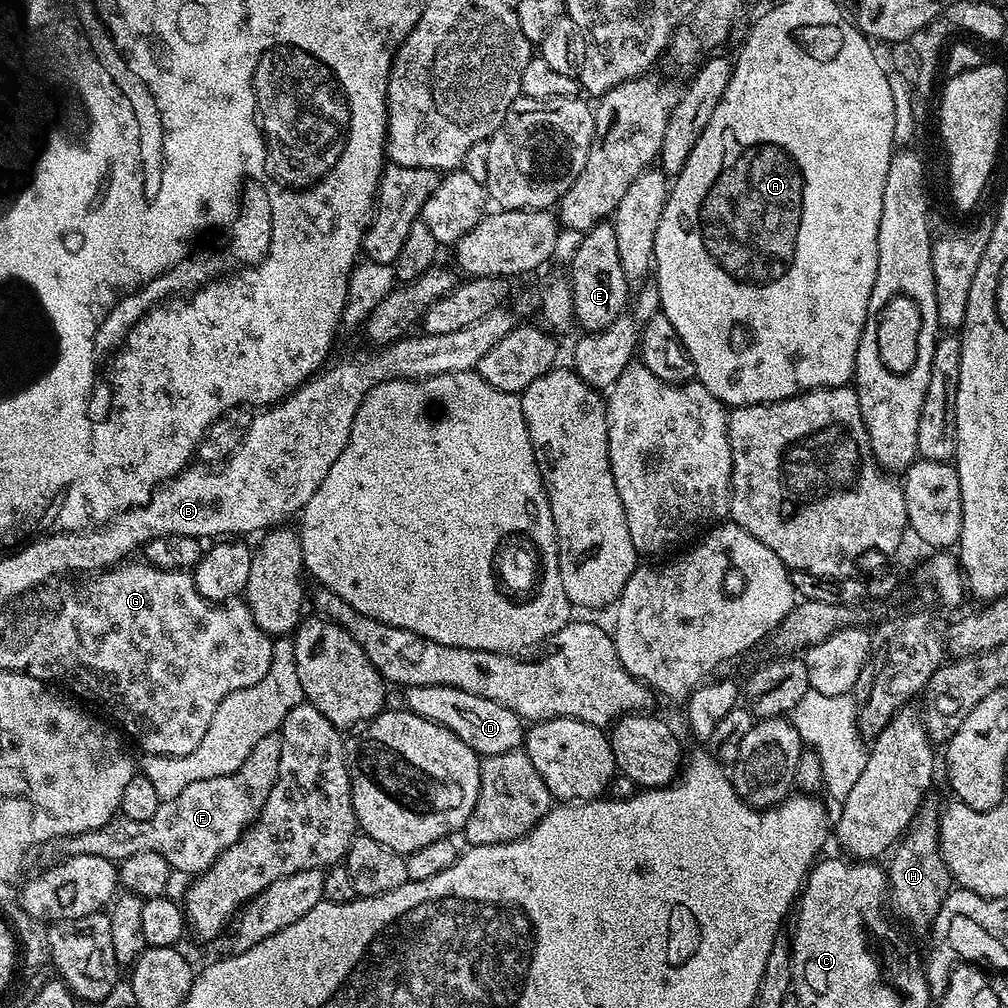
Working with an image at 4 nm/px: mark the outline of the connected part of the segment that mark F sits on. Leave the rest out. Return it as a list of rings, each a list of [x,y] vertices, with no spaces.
[[[279,735],[262,738],[254,750],[228,776],[215,776],[202,782],[190,782],[178,798],[162,800],[154,818],[146,822],[134,822],[123,818],[107,820],[94,830],[79,832],[63,841],[64,852],[69,856],[90,854],[94,858],[106,858],[119,862],[134,854],[162,854],[168,867],[180,872],[199,874],[205,872],[241,834],[260,817],[266,798],[278,778],[278,762],[282,758],[282,742]]]

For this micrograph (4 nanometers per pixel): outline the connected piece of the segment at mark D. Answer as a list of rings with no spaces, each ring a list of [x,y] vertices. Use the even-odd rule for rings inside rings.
[[[450,686],[409,688],[403,695],[408,703],[405,704],[407,711],[434,722],[440,728],[450,730],[481,758],[515,752],[524,743],[526,728],[520,717],[506,710],[506,706],[498,706],[498,702],[490,702],[490,698],[478,698],[478,694],[466,694],[466,690]]]

